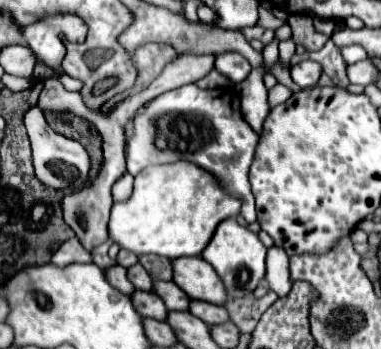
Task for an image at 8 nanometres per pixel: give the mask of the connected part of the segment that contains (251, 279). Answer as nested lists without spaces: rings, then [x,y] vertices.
[[[233,217],[225,219],[217,225],[213,239],[209,241],[209,245],[201,253],[201,257],[207,263],[211,263],[213,269],[217,271],[217,275],[223,279],[231,299],[253,293],[257,283],[265,277],[265,255],[267,255],[267,247],[261,243],[257,233],[239,225],[237,219],[233,219]]]

